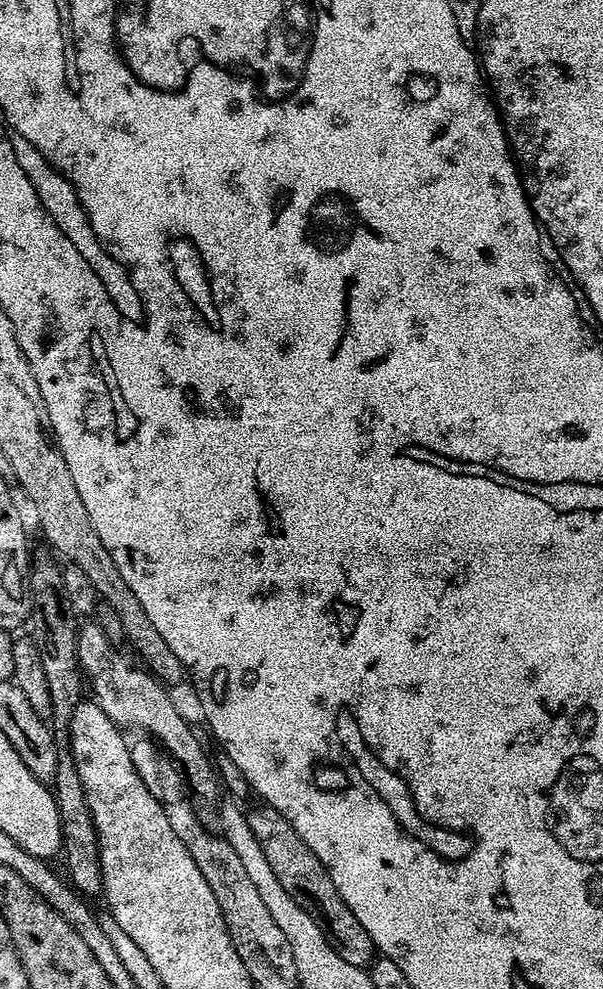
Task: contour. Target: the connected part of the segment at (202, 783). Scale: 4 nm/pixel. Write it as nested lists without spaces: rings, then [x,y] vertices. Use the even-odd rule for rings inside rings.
[[[89,622],[89,624],[81,625],[78,634],[78,663],[80,665],[83,675],[86,677],[89,689],[90,686],[94,692],[94,702],[99,705],[108,718],[114,721],[121,728],[134,728],[136,730],[142,730],[144,734],[152,737],[160,744],[165,751],[171,753],[175,757],[176,761],[185,771],[185,777],[189,783],[191,791],[200,799],[204,800],[212,799],[216,790],[220,788],[218,783],[218,776],[215,771],[215,767],[211,762],[211,759],[207,758],[206,752],[190,728],[189,724],[184,720],[180,714],[177,706],[170,698],[169,692],[159,680],[156,679],[151,673],[148,673],[145,669],[139,667],[132,667],[128,663],[116,658],[117,652],[115,647],[105,636],[103,628],[95,622]]]

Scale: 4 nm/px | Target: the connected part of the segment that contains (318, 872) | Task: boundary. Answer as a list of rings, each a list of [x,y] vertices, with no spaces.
[[[259,807],[247,813],[248,825],[254,838],[258,838],[258,846],[262,846],[262,854],[266,854],[266,862],[270,862],[270,870],[274,870],[278,882],[282,882],[282,890],[286,890],[286,894],[290,894],[290,898],[294,898],[294,902],[298,902],[298,906],[302,906],[302,910],[306,910],[306,914],[318,922],[318,930],[322,930],[326,942],[330,942],[338,958],[350,962],[350,966],[355,968],[371,969],[377,955],[374,942],[370,934],[366,934],[362,922],[354,918],[350,906],[342,902],[342,894],[338,894],[326,866],[318,862],[318,854],[314,854],[314,850],[310,850],[310,846],[298,838],[298,830],[294,830],[294,826],[290,826],[290,822],[286,822],[278,810]]]

